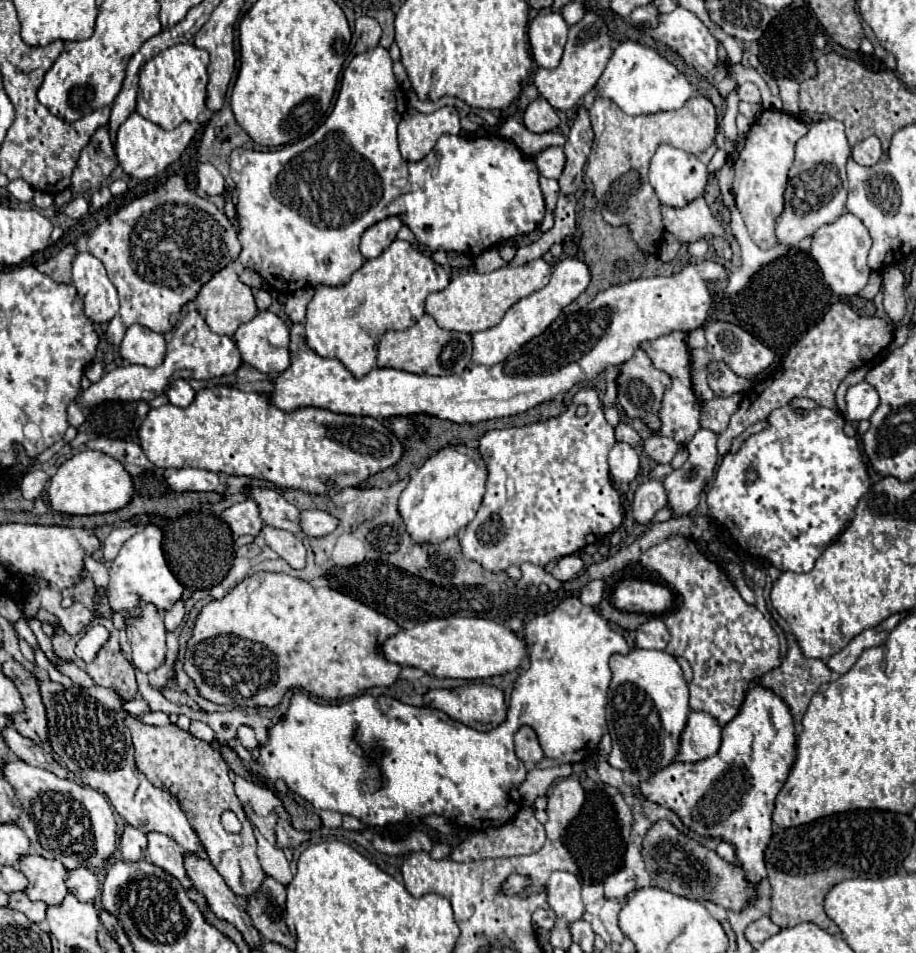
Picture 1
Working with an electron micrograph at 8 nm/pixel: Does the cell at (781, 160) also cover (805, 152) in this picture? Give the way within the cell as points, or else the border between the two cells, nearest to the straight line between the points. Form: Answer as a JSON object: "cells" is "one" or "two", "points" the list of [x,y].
{"cells":"two","points":[[777,240],[775,223],[778,216],[784,211],[784,192],[787,188],[788,172],[794,163],[795,145],[802,136],[808,133],[808,124]]}

